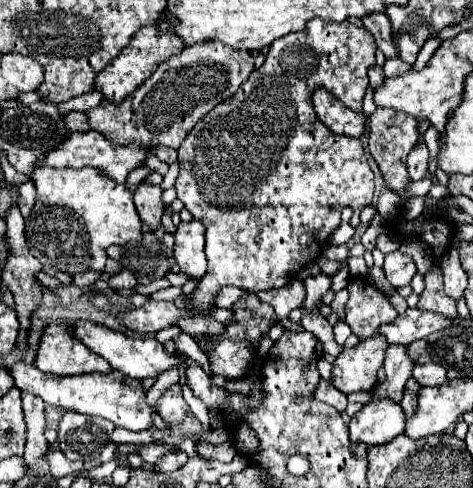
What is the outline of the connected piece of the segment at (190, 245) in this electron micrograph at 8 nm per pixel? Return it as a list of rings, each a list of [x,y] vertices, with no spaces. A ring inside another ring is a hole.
[[[199,220],[181,222],[175,232],[173,256],[187,276],[201,278],[207,272],[205,260],[205,226]]]

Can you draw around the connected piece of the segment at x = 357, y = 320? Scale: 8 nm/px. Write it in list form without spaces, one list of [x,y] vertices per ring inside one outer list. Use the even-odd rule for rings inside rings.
[[[353,278],[347,284],[349,300],[345,304],[345,322],[361,340],[373,336],[381,324],[393,322],[397,310],[389,298],[379,292],[371,280]]]

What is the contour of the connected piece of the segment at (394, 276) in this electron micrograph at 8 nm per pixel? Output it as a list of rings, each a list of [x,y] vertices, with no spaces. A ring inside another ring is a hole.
[[[391,252],[391,254],[387,254],[387,256],[385,256],[383,270],[385,270],[387,280],[389,280],[395,288],[407,286],[407,284],[411,282],[411,278],[417,274],[417,268],[415,268],[411,256],[401,254],[401,252]]]

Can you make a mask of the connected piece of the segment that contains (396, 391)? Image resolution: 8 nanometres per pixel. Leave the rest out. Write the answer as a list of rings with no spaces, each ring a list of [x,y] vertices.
[[[391,344],[387,348],[385,354],[385,382],[377,384],[373,398],[393,398],[393,400],[401,400],[403,390],[405,390],[405,382],[409,380],[411,372],[415,368],[415,362],[409,358],[407,354],[407,346],[403,344]]]

